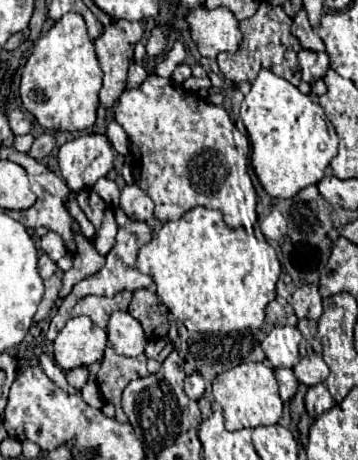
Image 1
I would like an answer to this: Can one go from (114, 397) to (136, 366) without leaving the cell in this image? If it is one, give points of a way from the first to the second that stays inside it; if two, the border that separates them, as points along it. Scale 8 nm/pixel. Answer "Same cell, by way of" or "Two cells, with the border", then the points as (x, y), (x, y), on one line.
Same cell, by way of (114, 395)

